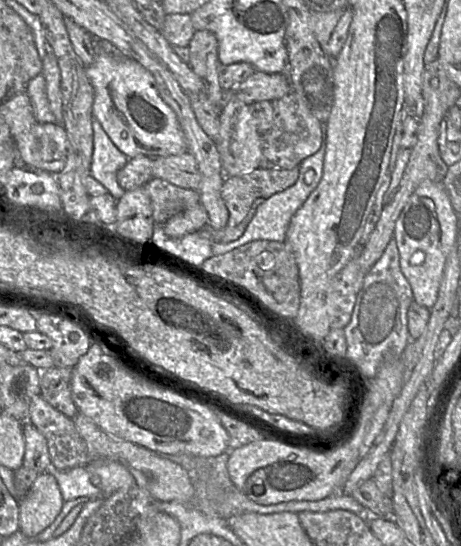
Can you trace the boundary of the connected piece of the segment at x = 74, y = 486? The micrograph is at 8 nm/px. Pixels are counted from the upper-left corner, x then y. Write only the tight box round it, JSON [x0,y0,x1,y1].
[47,465,101,501]

